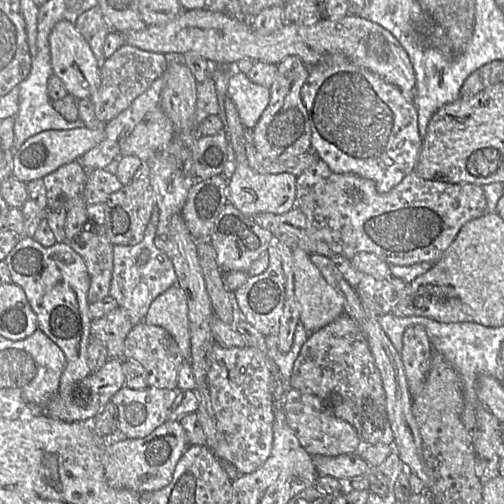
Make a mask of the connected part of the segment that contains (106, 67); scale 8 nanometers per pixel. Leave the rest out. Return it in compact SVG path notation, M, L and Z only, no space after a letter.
M127 43L106 58L100 66L100 85L90 97L98 121L104 124L127 109L154 80L165 73L169 58L163 53L141 50Z

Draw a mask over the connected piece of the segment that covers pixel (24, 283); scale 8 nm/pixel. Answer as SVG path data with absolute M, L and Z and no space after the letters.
M21 236L4 262L9 269L11 282L24 290L37 316L38 329L65 354L66 366L60 378L58 392L69 390L72 385L93 372L87 352L93 337L92 318L88 309L90 277L83 258L68 243L44 247L31 237Z

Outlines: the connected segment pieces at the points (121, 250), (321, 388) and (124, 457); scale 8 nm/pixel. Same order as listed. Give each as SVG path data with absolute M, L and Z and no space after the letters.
M155 208L146 228L143 240L134 246L114 245L113 272L109 296L118 303L120 309L128 312L130 317L138 317L141 321L146 315L153 300L168 288L175 286L177 277L172 261L167 254L155 244L158 210Z
M344 312L312 333L301 347L298 358L299 368L289 379L289 390L317 396L326 410L354 427L364 445L393 444L381 375L367 339L355 320Z
M178 420L163 423L146 437L111 441L104 455L106 480L113 488L138 494L160 490L171 482L175 467L188 446L186 432Z

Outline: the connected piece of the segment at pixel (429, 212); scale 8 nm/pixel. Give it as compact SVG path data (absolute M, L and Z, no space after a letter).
M319 159L297 176L295 205L334 254L351 259L357 253L369 252L389 265L402 266L437 262L467 222L489 212L480 185L426 180L414 170L390 191L380 193L373 181L354 174L334 173Z

